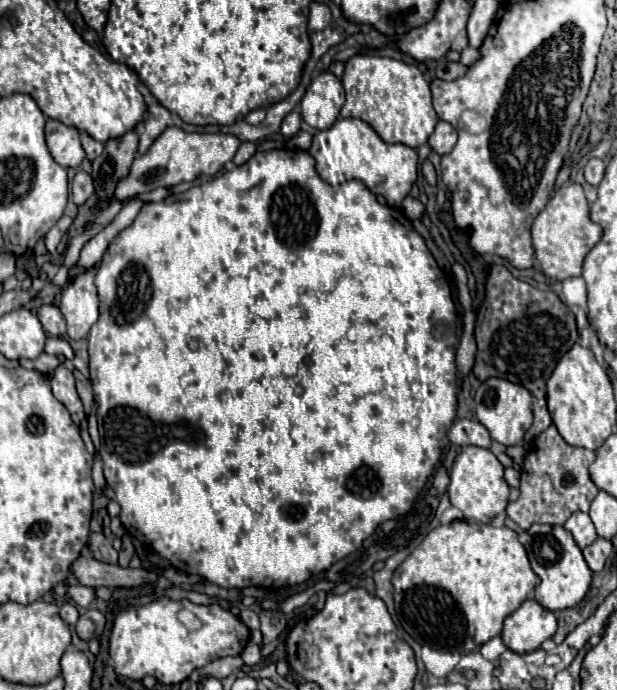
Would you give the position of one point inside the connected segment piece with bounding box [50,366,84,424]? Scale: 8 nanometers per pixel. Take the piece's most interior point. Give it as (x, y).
(63, 386)

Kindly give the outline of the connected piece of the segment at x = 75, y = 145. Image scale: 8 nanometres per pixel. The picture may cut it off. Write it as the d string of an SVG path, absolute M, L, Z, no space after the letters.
M46 120L46 142L52 158L64 168L76 168L84 160L78 130L64 126L58 120Z

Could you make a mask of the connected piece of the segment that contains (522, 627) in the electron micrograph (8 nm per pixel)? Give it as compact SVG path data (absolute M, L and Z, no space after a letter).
M526 600L516 612L506 616L502 628L502 642L518 654L534 652L540 644L556 632L556 616L542 608L536 600Z

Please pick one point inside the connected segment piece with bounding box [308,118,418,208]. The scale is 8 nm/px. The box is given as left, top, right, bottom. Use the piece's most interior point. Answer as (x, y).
(349, 150)

